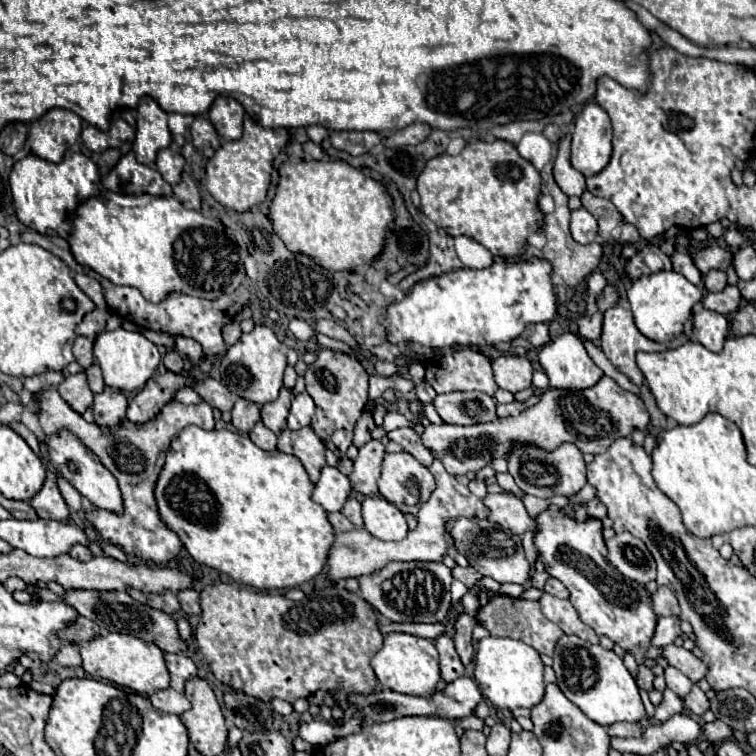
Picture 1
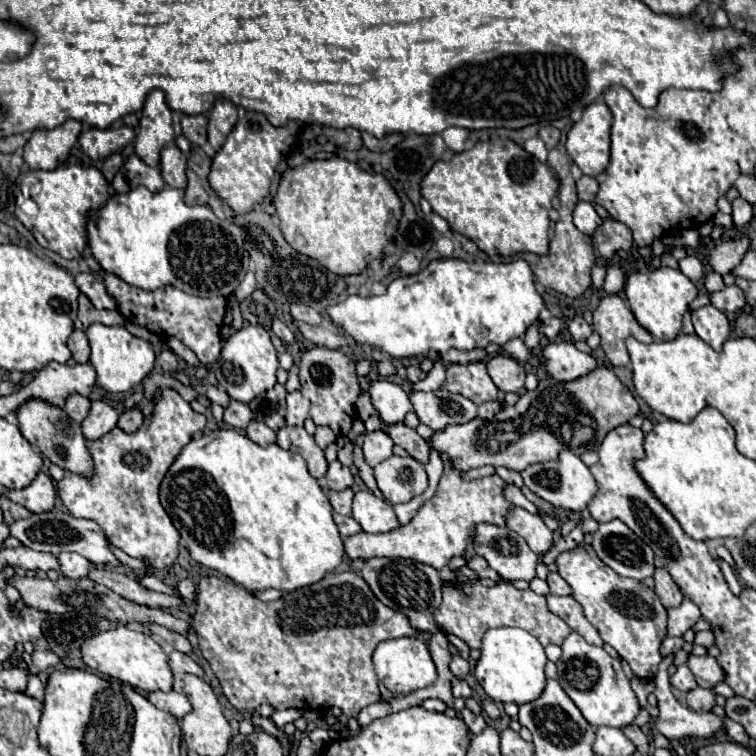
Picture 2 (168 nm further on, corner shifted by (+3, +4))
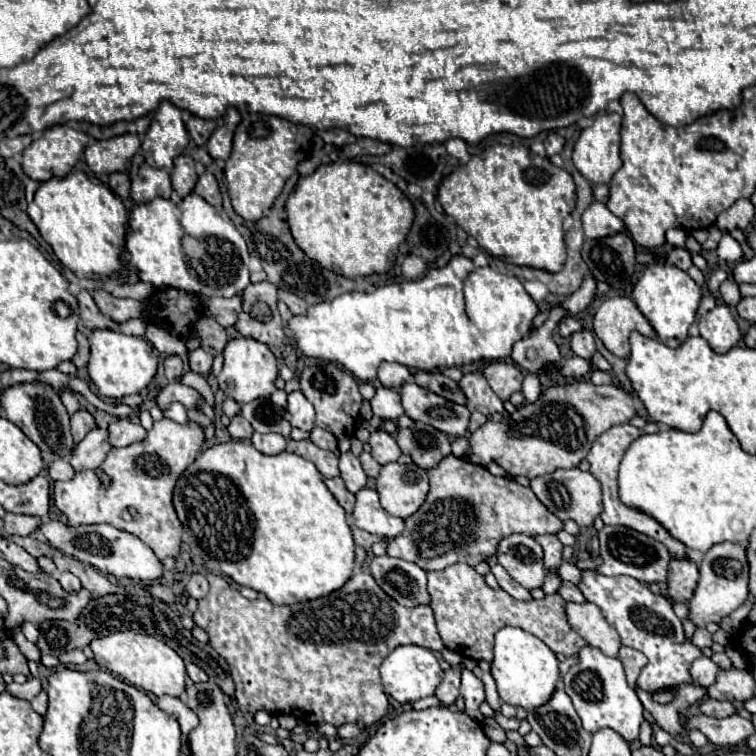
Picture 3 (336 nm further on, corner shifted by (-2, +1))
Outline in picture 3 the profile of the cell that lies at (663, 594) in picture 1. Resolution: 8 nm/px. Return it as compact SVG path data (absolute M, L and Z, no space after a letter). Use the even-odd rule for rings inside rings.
M673 559L667 575L667 597L671 603L687 603L693 597L699 579L697 565L689 559Z

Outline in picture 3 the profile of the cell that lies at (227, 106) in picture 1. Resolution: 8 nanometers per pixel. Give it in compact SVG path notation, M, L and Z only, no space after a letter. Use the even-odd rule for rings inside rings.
M229 107L225 117L223 117L223 123L213 131L213 135L207 141L207 151L213 159L227 159L229 157L233 131L235 131L239 121L241 121L239 111L235 107Z

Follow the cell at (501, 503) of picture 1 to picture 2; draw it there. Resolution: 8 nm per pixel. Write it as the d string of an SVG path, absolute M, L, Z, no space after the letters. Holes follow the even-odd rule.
M514 508L506 520L508 528L516 534L520 534L532 548L534 554L542 556L552 548L552 530L534 514Z

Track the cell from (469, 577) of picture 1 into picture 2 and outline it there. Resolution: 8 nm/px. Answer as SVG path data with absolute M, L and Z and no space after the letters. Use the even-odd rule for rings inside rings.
M482 556L470 558L470 560L468 560L468 566L470 566L478 576L482 576L482 578L490 578L490 580L500 580L500 578L502 578L496 570L488 568L488 562L486 562Z

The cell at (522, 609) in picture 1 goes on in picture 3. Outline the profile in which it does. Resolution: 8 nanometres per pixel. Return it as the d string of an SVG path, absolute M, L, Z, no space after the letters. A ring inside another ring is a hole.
M457 563L447 567L445 571L429 571L429 593L431 593L431 609L435 613L437 629L445 647L457 651L463 657L485 659L491 663L493 651L493 635L501 627L521 627L523 631L539 637L553 653L563 653L565 657L575 655L585 641L571 629L565 617L565 601L561 595L545 595L543 599L517 601L503 589L489 589L479 573L471 565Z

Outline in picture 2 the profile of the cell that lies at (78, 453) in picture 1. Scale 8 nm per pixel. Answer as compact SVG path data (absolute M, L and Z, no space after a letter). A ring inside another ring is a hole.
M32 398L32 400L26 400L16 410L16 418L18 418L18 428L22 436L34 448L38 448L50 462L58 464L64 470L76 472L76 474L84 474L84 476L92 474L92 458L90 458L86 440L80 432L80 424L76 424L62 408L52 406L40 398Z

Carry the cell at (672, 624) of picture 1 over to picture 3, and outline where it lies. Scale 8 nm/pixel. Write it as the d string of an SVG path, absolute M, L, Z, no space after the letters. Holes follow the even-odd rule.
M719 543L713 545L701 559L699 563L699 583L695 589L693 599L689 601L689 621L697 629L705 629L707 621L719 623L723 617L733 613L747 597L747 575L749 575L749 565L745 559L745 547L735 545L735 543Z

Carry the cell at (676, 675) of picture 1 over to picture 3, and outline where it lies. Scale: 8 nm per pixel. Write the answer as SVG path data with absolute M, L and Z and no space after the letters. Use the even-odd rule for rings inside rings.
M699 657L699 659L691 665L691 679L693 679L693 685L709 687L709 685L715 681L717 669L719 669L719 667L717 667L709 657Z

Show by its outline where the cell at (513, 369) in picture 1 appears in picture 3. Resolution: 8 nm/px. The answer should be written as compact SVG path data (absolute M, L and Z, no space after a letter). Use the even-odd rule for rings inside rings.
M493 361L483 369L483 375L491 389L505 401L513 393L523 389L523 371L507 361Z

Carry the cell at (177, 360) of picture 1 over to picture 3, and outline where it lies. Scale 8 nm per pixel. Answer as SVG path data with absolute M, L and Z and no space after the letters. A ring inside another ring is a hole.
M169 355L169 357L165 357L163 365L165 365L165 377L169 381L177 381L183 375L183 361L181 361L181 357Z

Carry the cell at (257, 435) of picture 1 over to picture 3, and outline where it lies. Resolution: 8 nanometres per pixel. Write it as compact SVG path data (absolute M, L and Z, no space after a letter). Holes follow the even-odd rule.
M255 431L251 441L253 441L255 449L265 453L265 455L277 455L277 453L285 451L285 439L281 435L277 435L277 433L265 433L263 435L263 433Z

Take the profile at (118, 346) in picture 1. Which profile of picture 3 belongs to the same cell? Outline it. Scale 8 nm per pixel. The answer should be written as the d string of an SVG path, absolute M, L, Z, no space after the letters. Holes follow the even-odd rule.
M93 331L89 337L91 359L89 359L89 377L97 385L99 395L121 399L125 395L141 393L157 373L159 353L143 337L123 335L117 331Z

